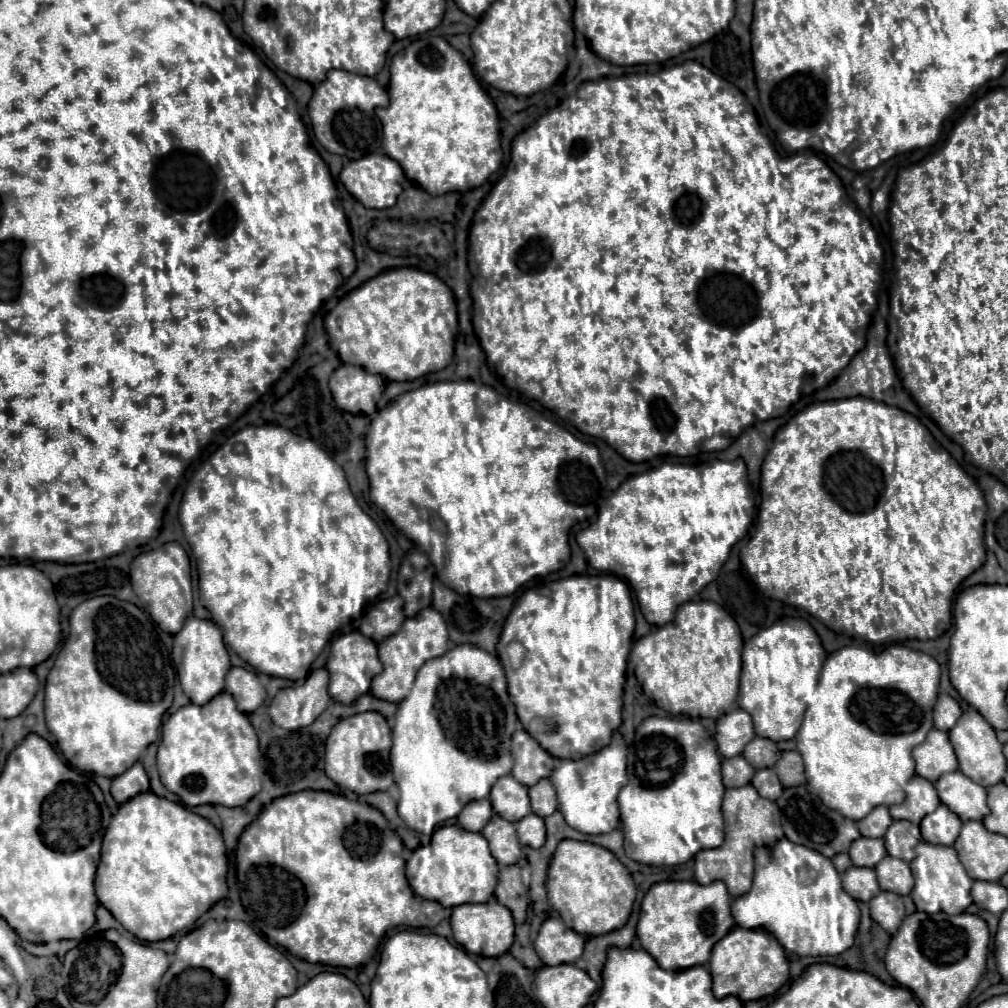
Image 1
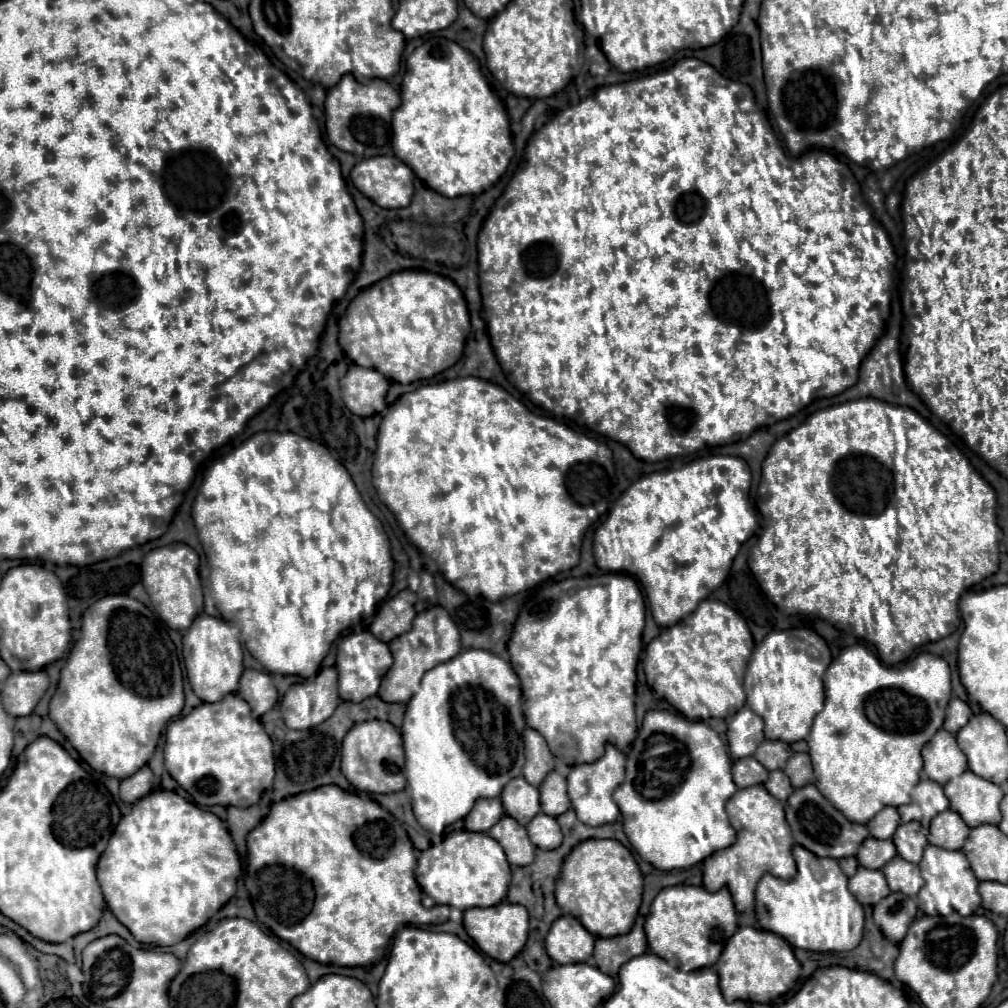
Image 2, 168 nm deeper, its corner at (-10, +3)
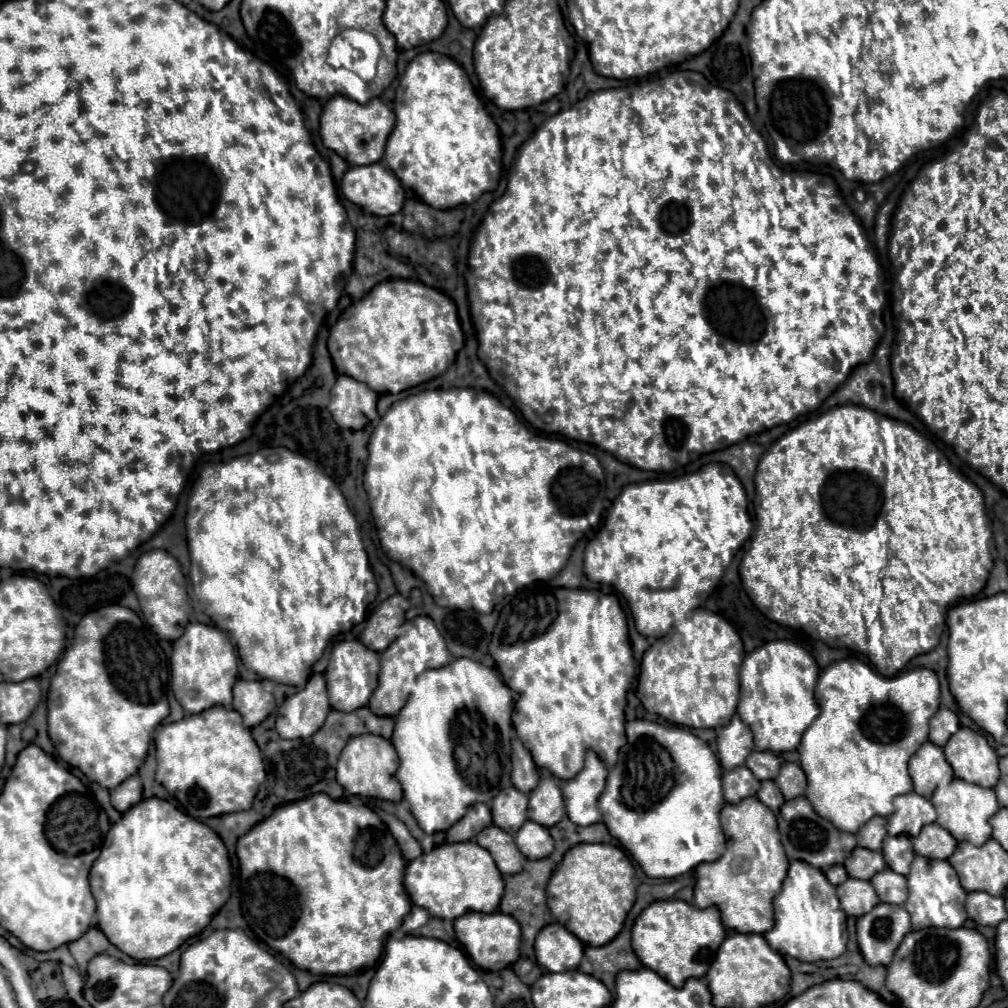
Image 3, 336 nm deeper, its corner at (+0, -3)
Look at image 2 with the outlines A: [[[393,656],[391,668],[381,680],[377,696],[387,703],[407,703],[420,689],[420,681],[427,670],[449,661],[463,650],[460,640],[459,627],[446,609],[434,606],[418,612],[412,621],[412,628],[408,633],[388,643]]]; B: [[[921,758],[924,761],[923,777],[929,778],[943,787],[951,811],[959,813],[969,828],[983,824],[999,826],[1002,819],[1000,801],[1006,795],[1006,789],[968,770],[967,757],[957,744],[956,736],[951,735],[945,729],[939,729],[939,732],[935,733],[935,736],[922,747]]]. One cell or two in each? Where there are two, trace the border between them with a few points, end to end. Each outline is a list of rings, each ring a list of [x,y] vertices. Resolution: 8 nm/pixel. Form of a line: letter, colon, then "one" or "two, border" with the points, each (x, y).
A: one
B: two, border (967, 770), (953, 776), (941, 785)

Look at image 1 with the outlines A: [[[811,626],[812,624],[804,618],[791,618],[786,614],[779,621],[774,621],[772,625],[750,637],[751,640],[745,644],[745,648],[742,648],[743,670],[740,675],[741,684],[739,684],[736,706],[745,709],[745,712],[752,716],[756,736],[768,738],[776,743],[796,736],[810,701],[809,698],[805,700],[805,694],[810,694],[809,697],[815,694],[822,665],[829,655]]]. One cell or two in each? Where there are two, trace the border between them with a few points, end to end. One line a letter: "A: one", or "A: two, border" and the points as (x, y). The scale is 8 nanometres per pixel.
A: one

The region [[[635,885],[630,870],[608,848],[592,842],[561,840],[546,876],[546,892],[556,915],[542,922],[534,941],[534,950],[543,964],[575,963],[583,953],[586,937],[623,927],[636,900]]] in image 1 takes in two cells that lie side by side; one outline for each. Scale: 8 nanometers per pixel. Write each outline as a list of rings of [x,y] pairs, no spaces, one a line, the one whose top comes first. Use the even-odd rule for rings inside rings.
[[[572,839],[559,842],[546,876],[553,912],[584,937],[608,934],[626,924],[636,900],[635,885],[630,870],[608,848]]]
[[[557,915],[545,919],[534,941],[534,950],[547,966],[575,963],[583,953],[586,941],[563,923]]]

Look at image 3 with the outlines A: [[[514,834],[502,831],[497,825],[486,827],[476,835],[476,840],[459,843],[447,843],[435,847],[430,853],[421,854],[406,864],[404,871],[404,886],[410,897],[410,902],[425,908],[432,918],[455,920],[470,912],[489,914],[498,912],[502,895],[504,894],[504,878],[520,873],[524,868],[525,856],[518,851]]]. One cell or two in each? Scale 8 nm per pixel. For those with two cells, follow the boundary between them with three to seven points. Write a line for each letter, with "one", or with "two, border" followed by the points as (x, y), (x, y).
A: two, border (475, 841), (491, 855), (496, 868), (505, 876)

